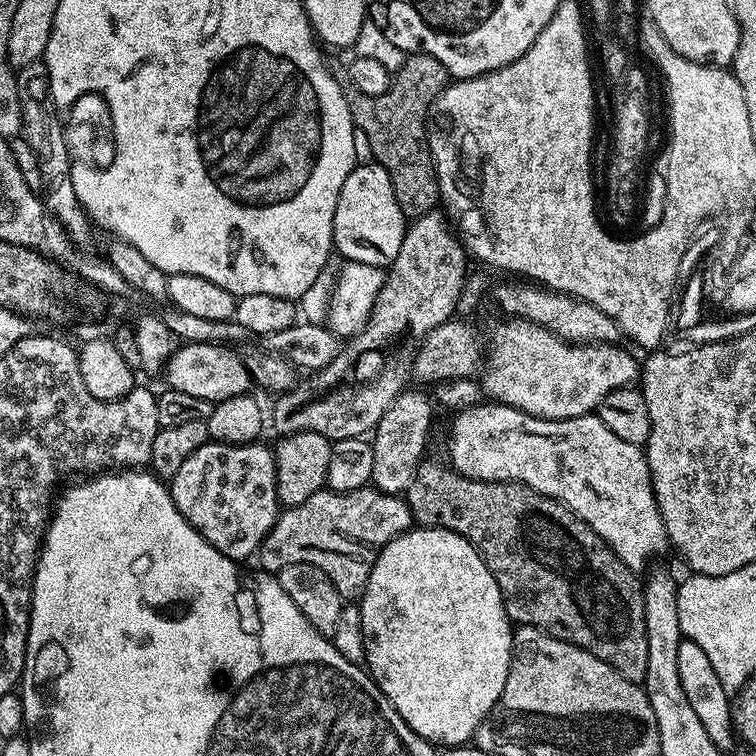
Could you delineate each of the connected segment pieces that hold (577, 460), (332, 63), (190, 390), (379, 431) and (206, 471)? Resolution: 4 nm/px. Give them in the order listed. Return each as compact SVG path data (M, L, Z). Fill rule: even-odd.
M481 402L472 408L461 408L453 416L456 417L452 420L452 433L448 436L448 452L452 455L451 467L463 476L475 480L515 480L559 500L575 516L586 521L634 573L643 573L653 563L652 555L669 547L666 526L654 498L645 449L639 444L622 442L614 430L600 421L599 415L547 420L511 408L508 404Z
M417 52L405 59L386 94L371 96L353 86L345 61L329 59L327 66L328 73L342 90L342 98L346 98L355 129L366 134L370 142L372 160L390 174L394 198L398 198L398 206L405 217L415 218L437 211L442 197L440 181L436 179L434 152L430 147L430 113L432 103L450 83L448 68L442 66L438 58Z
M181 343L176 353L164 365L163 379L168 379L168 388L182 390L182 394L208 400L215 406L222 400L247 393L250 386L253 387L254 381L248 375L248 367L244 365L241 353L236 353L235 350L235 347L227 343Z
M401 391L377 422L370 443L374 450L374 470L371 483L389 496L407 493L420 461L425 459L428 431L432 428L432 404L424 392ZM376 436L376 437L375 437Z
M209 442L203 444L170 481L170 491L176 509L222 554L231 560L244 562L247 556L255 557L260 551L260 544L270 534L282 511L276 485L276 453L271 447L267 448L263 442L250 444L223 444Z

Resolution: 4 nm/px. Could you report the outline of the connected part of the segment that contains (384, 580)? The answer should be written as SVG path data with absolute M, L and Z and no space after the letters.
M413 527L385 546L378 554L374 566L370 570L370 578L366 582L366 590L359 601L362 614L362 634L364 635L364 664L369 676L390 698L394 710L402 714L402 718L423 740L427 740L433 746L464 746L475 737L478 726L486 714L498 702L502 690L506 686L506 674L510 670L512 661L512 633L514 625L509 620L504 609L504 593L501 592L494 574L486 566L486 562L480 556L480 551L466 538L454 534L448 528Z

